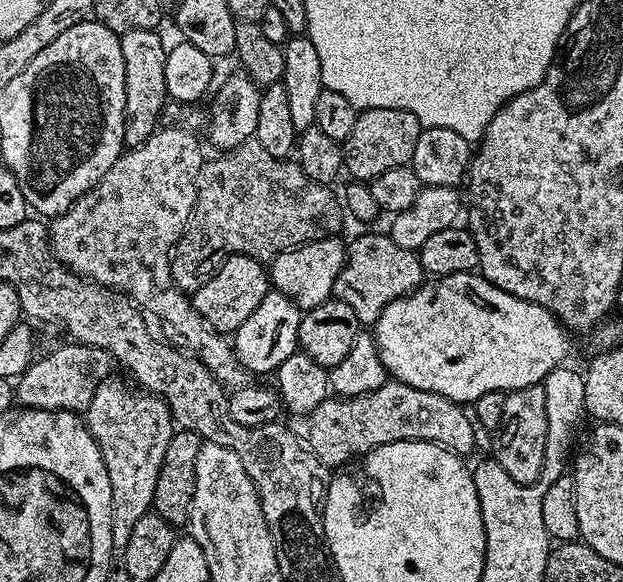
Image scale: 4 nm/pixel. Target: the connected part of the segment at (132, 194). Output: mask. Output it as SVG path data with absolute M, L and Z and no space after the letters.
M161 125L148 138L133 148L125 149L110 172L94 184L65 214L51 219L50 237L56 258L69 270L127 296L141 311L153 314L160 321L159 333L173 346L193 354L209 372L225 387L236 388L245 381L246 371L236 359L236 351L225 335L220 334L192 307L192 300L183 290L179 290L172 279L172 251L176 241L188 227L188 219L196 203L196 181L198 172L204 167L206 153L200 142L188 130L180 126Z

